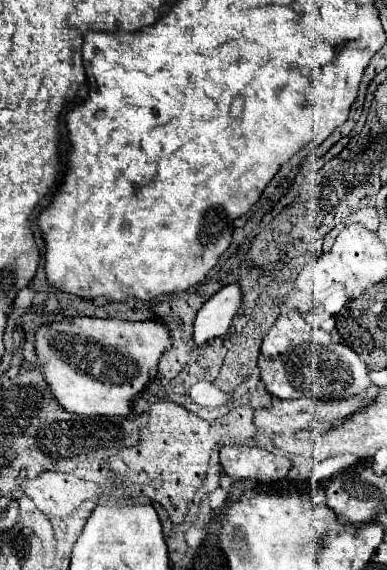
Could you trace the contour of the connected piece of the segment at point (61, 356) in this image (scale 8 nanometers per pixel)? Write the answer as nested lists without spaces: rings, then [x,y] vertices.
[[[73,317],[41,325],[35,335],[35,351],[43,375],[65,411],[79,415],[131,413],[135,397],[155,379],[157,363],[171,349],[167,325],[159,321],[121,321]]]

